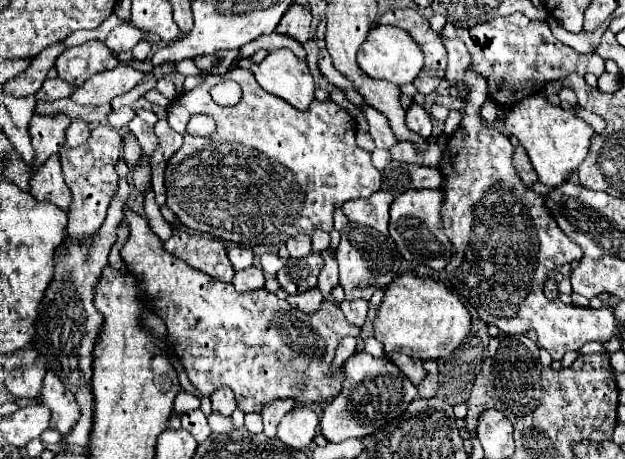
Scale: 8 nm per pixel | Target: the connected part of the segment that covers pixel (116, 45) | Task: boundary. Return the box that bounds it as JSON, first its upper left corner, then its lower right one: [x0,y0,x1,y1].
[105,23,159,57]

